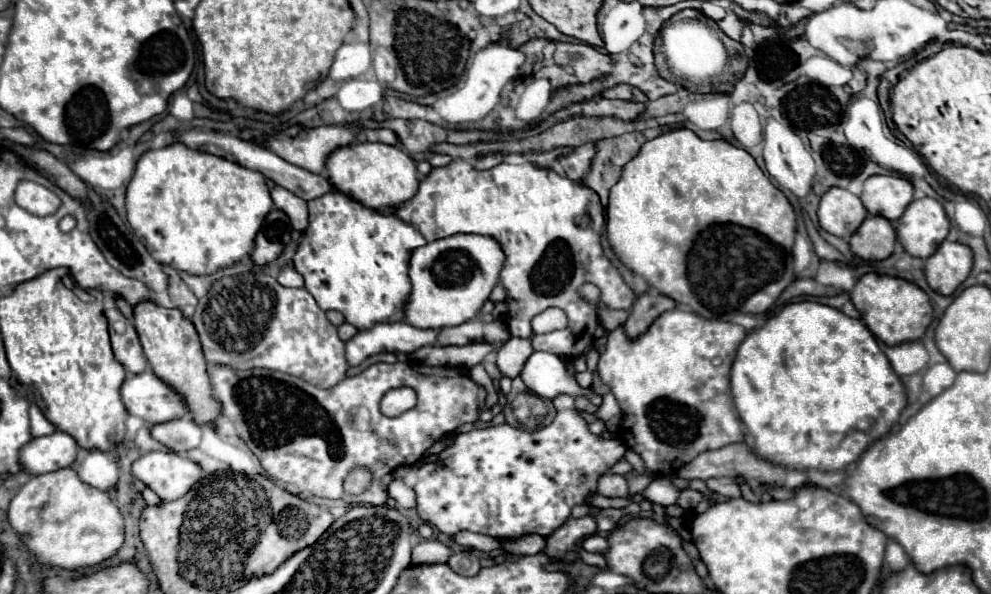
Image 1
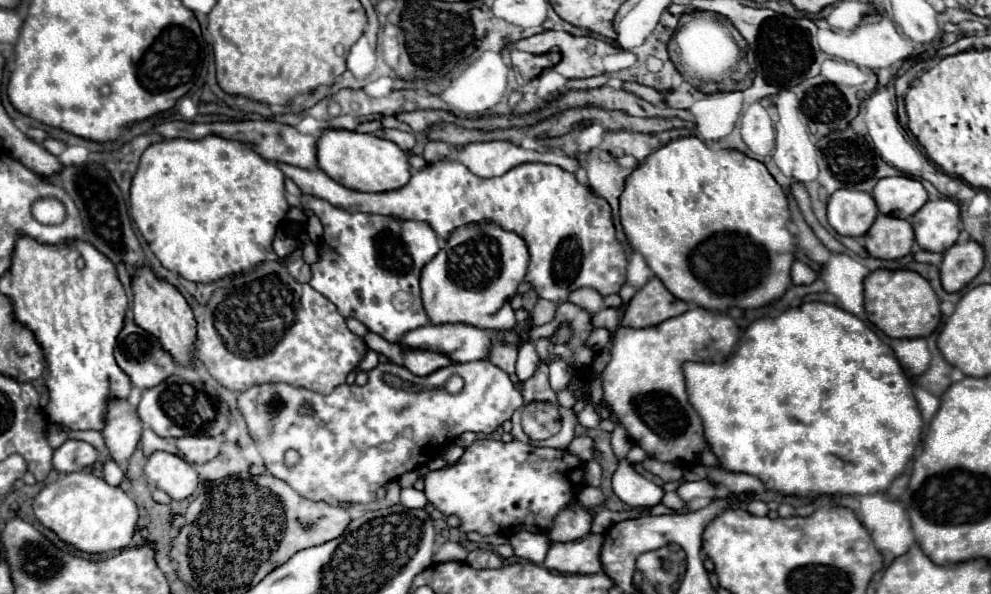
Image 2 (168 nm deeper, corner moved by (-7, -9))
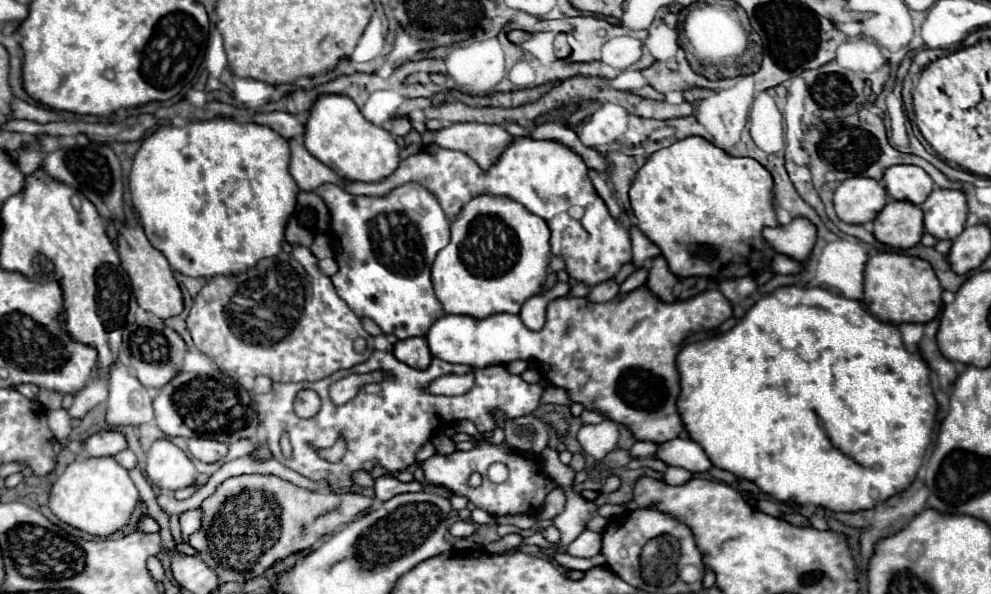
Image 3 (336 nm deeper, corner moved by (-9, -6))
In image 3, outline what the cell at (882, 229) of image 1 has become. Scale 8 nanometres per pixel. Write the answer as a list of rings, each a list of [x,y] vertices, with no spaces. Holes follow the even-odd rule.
[[[890,201],[874,219],[876,241],[892,249],[910,249],[918,245],[922,233],[922,209],[908,201]]]

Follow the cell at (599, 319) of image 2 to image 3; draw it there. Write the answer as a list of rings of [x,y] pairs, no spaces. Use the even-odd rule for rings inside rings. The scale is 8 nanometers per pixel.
[[[644,267],[644,269],[640,269],[640,271],[634,271],[634,273],[620,285],[620,295],[624,297],[624,295],[636,291],[638,287],[642,287],[642,285],[646,283],[646,271],[648,271],[648,267]]]

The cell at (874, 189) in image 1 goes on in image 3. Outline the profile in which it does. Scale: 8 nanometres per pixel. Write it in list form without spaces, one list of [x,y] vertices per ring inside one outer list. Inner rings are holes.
[[[894,165],[886,169],[882,185],[894,201],[908,201],[914,205],[922,205],[922,201],[934,191],[928,173],[914,165]]]

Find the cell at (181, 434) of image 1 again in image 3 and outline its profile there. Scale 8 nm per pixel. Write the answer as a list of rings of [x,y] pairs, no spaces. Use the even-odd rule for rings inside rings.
[[[198,437],[188,439],[188,449],[196,459],[200,459],[204,463],[220,461],[228,453],[226,443],[220,443],[220,441],[214,441],[214,439],[198,439]]]

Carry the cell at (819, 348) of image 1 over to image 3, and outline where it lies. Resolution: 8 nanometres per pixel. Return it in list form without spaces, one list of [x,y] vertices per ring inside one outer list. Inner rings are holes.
[[[820,287],[776,289],[772,295],[760,299],[756,305],[752,305],[748,309],[748,313],[744,315],[744,319],[732,331],[706,339],[706,341],[688,343],[682,349],[682,353],[678,353],[676,365],[678,365],[678,371],[682,365],[682,373],[680,373],[682,375],[680,377],[682,401],[678,399],[678,411],[682,413],[682,421],[690,433],[690,439],[702,445],[702,449],[706,451],[706,455],[714,463],[714,467],[730,471],[736,477],[754,481],[764,493],[768,493],[774,499],[784,501],[784,503],[794,503],[794,505],[812,503],[812,505],[826,507],[832,511],[872,509],[876,501],[884,501],[884,499],[900,493],[902,489],[906,489],[912,483],[918,467],[922,465],[926,447],[930,445],[930,431],[934,427],[934,417],[936,417],[938,405],[936,405],[936,399],[934,399],[934,393],[932,393],[932,387],[928,381],[930,371],[928,371],[926,363],[922,361],[922,357],[916,353],[908,353],[908,349],[902,345],[898,327],[878,321],[876,317],[866,313],[866,309],[862,309],[862,305],[858,301],[850,301],[850,299],[832,295],[830,291],[820,289]]]

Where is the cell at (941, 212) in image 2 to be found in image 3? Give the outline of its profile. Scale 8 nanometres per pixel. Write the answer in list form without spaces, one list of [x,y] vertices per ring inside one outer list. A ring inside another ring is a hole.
[[[934,189],[920,207],[924,211],[924,231],[934,239],[954,241],[962,233],[968,215],[962,191]]]

